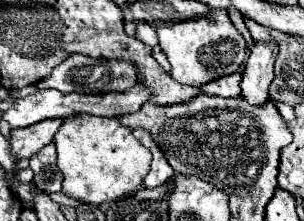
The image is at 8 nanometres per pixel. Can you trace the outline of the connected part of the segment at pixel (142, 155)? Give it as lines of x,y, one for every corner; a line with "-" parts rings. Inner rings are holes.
71,115
55,135
57,167
63,173
63,189
71,199
103,205
137,191
149,173
151,153
117,119
95,115

